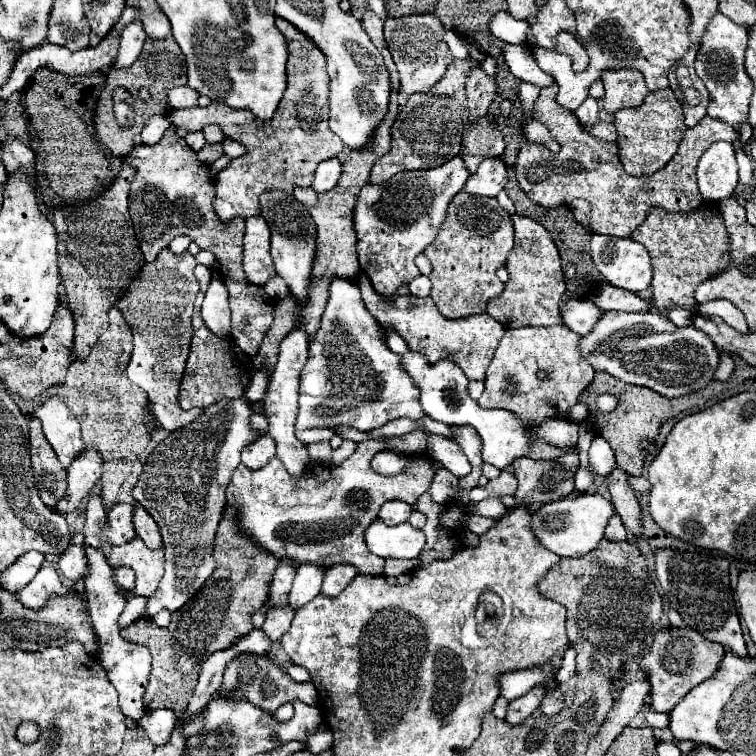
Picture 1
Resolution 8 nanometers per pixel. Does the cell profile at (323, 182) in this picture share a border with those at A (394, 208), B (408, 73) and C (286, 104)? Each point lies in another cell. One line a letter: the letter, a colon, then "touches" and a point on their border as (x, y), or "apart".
A: apart
B: apart
C: touches (317, 167)

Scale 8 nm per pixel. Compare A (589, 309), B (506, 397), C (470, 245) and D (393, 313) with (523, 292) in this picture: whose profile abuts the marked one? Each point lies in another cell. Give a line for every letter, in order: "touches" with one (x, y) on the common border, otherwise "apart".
A: touches (560, 314)
B: touches (534, 325)
C: touches (513, 241)
D: touches (495, 319)

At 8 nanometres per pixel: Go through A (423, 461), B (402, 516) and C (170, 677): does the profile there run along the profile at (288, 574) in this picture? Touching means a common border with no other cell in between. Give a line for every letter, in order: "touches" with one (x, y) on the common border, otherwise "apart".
A: touches (289, 562)
B: apart
C: touches (272, 578)

